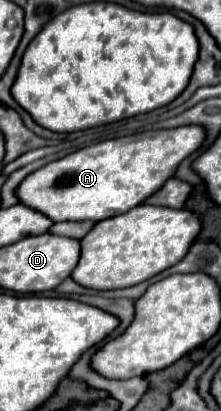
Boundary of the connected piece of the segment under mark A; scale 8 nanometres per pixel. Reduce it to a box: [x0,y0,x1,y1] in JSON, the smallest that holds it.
[16,126,204,222]

